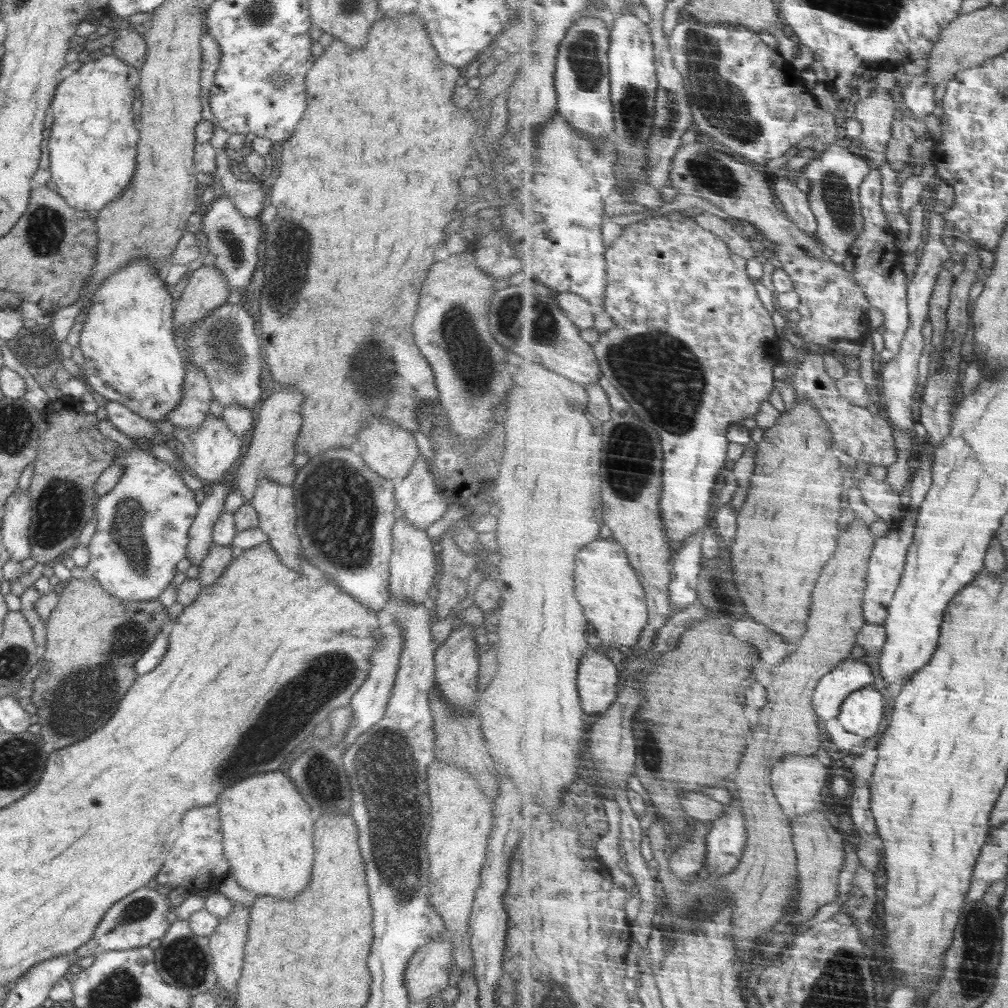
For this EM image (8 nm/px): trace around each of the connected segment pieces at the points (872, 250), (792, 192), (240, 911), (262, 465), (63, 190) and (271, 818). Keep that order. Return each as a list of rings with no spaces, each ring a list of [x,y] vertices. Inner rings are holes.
[[[874,167],[870,176],[863,182],[861,189],[861,202],[863,203],[863,215],[867,221],[865,231],[857,238],[857,243],[851,250],[851,256],[855,260],[855,279],[863,286],[868,300],[873,308],[878,308],[885,316],[883,326],[885,332],[885,349],[881,352],[882,360],[892,362],[899,356],[903,349],[903,342],[911,328],[911,309],[909,302],[908,274],[904,270],[901,258],[903,252],[898,249],[898,236],[892,224],[888,222],[888,216],[882,208],[882,180],[883,172]]]
[[[789,174],[780,176],[774,185],[775,195],[782,208],[791,215],[799,227],[808,234],[819,232],[819,219],[811,207],[809,194],[789,180]]]
[[[234,903],[230,916],[224,918],[224,920],[219,920],[216,932],[214,932],[210,938],[207,938],[212,956],[213,971],[217,976],[217,982],[224,990],[233,992],[235,994],[233,996],[236,996],[236,984],[238,984],[243,969],[244,946],[246,945],[247,934],[246,930],[248,930],[249,925],[248,919],[250,919],[250,909]]]
[[[276,385],[274,393],[262,402],[260,408],[262,411],[258,410],[250,446],[234,478],[235,488],[242,493],[245,504],[248,505],[251,504],[260,478],[266,477],[278,484],[292,486],[297,475],[293,462],[296,455],[296,441],[302,429],[302,394],[296,390],[296,387],[284,388],[284,386]]]
[[[97,54],[75,70],[62,83],[58,83],[57,91],[51,100],[50,112],[54,122],[48,138],[49,171],[56,184],[55,192],[75,209],[81,211],[100,210],[120,198],[131,183],[136,170],[136,155],[139,132],[135,119],[137,113],[132,111],[134,88],[138,87],[139,72],[137,68],[128,66],[115,55]]]
[[[264,772],[250,778],[244,778],[236,786],[227,786],[220,792],[215,805],[219,810],[222,844],[224,854],[230,863],[229,874],[246,891],[256,896],[276,896],[282,900],[294,898],[310,882],[310,872],[314,864],[314,846],[312,846],[312,824],[310,806],[302,800],[298,790],[292,786],[289,778],[282,772]]]

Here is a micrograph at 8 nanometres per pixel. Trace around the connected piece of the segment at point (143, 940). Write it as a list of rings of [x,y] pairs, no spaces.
[[[147,886],[128,894],[104,914],[96,927],[93,940],[100,950],[132,950],[149,946],[153,940],[164,938],[168,927],[175,921],[188,921],[190,916],[198,910],[204,910],[205,898],[192,894],[180,906],[173,907],[166,896],[151,890]]]

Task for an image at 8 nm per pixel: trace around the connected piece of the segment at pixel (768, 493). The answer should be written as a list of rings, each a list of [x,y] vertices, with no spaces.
[[[796,400],[796,402],[797,405],[792,410],[783,413],[776,426],[765,432],[763,441],[758,445],[757,467],[754,475],[750,478],[751,487],[748,490],[747,500],[739,513],[740,532],[738,532],[738,538],[736,538],[736,544],[734,544],[734,552],[732,552],[734,554],[734,566],[736,566],[736,578],[738,578],[738,584],[740,584],[742,598],[746,602],[746,606],[748,606],[748,612],[758,622],[762,622],[762,624],[770,626],[774,632],[782,634],[786,640],[800,640],[808,632],[808,620],[810,620],[810,614],[812,614],[812,602],[806,602],[806,600],[812,600],[814,588],[818,584],[818,578],[824,572],[824,566],[830,562],[830,558],[834,556],[834,552],[839,548],[840,538],[838,536],[841,536],[842,496],[846,496],[842,492],[846,488],[844,480],[847,480],[847,476],[842,472],[842,462],[839,452],[836,450],[835,435],[832,434],[832,428],[822,418],[822,413],[816,408],[816,404],[812,400]]]

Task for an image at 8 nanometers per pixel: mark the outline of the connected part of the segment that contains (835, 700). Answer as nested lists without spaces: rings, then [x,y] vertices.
[[[848,658],[817,686],[816,710],[822,721],[839,718],[847,698],[873,684],[874,670],[863,659]]]

